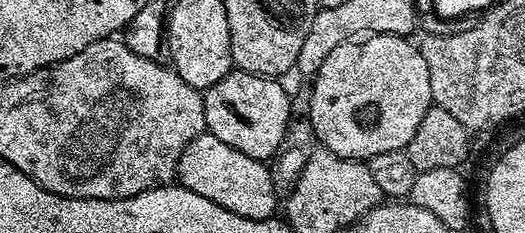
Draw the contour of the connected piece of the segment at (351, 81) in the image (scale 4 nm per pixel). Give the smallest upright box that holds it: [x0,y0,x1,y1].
[306,34,433,161]

